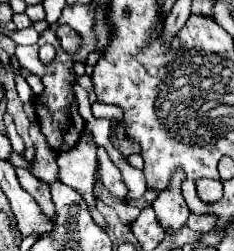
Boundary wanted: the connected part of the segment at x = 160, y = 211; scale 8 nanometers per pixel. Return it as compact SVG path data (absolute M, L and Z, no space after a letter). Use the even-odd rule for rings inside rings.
M181 172L173 174L173 182L171 182L169 190L161 192L153 202L157 220L163 226L163 230L167 230L167 232L177 232L179 228L183 228L187 222L187 216L189 216L189 208L185 206L185 200L181 198L181 190L179 190L183 176L185 174L181 174Z

